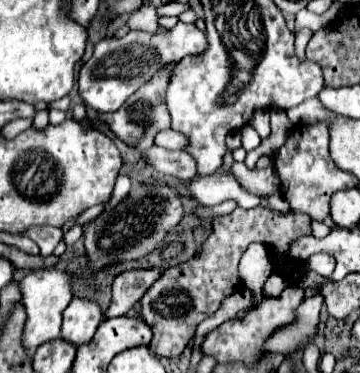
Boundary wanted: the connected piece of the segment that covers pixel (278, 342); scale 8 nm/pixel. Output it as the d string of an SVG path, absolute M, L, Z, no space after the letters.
M318 294L306 298L296 310L298 320L290 326L280 328L276 334L272 334L264 344L264 352L278 352L278 354L290 356L302 344L306 344L308 340L314 340L316 330L318 330L318 314L320 314L322 302L324 298Z

